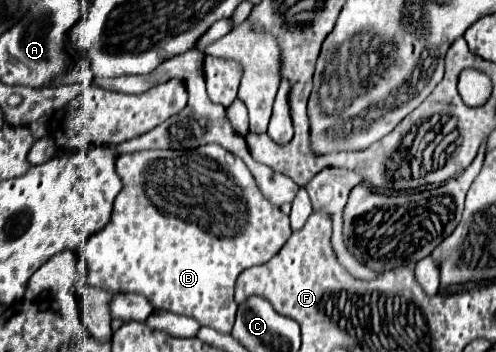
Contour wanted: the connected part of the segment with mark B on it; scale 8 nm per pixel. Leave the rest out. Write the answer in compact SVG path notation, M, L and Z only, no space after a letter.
M204 145L204 147L198 147L196 151L172 151L172 149L168 149L168 151L124 153L116 161L116 173L120 175L124 187L122 187L122 193L114 201L114 211L112 211L112 219L110 219L108 227L94 233L88 239L88 243L84 243L82 247L76 249L78 259L82 259L86 263L86 285L102 287L102 289L108 289L112 293L140 293L140 295L148 297L150 303L154 305L154 309L158 309L158 311L164 309L164 311L172 311L178 315L188 315L188 317L196 319L202 326L209 326L216 331L230 333L232 325L234 325L234 311L236 311L234 283L244 269L270 261L280 251L280 247L288 241L288 237L292 235L288 215L284 215L276 205L272 205L262 195L252 173L244 165L244 161L240 157L232 155L230 151L222 149L220 145Z

